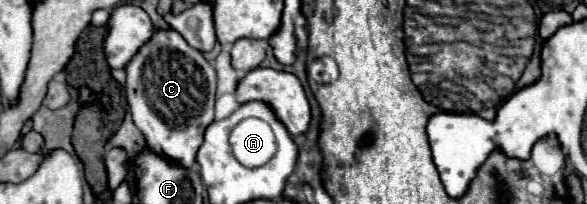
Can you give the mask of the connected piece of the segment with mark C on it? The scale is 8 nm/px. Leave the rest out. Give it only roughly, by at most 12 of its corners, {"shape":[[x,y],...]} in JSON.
{"shape":[[175,29],[127,63],[147,145],[195,165],[217,77]]}

